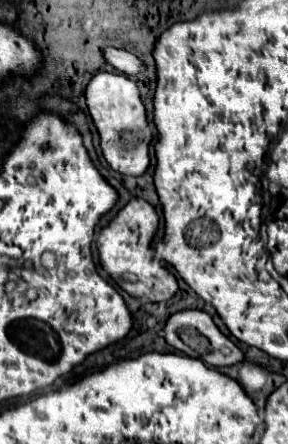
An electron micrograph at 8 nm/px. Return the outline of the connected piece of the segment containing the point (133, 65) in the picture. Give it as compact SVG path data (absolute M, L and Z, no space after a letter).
M106 48L104 60L122 74L138 74L140 68L144 68L144 64L134 54L120 48Z

